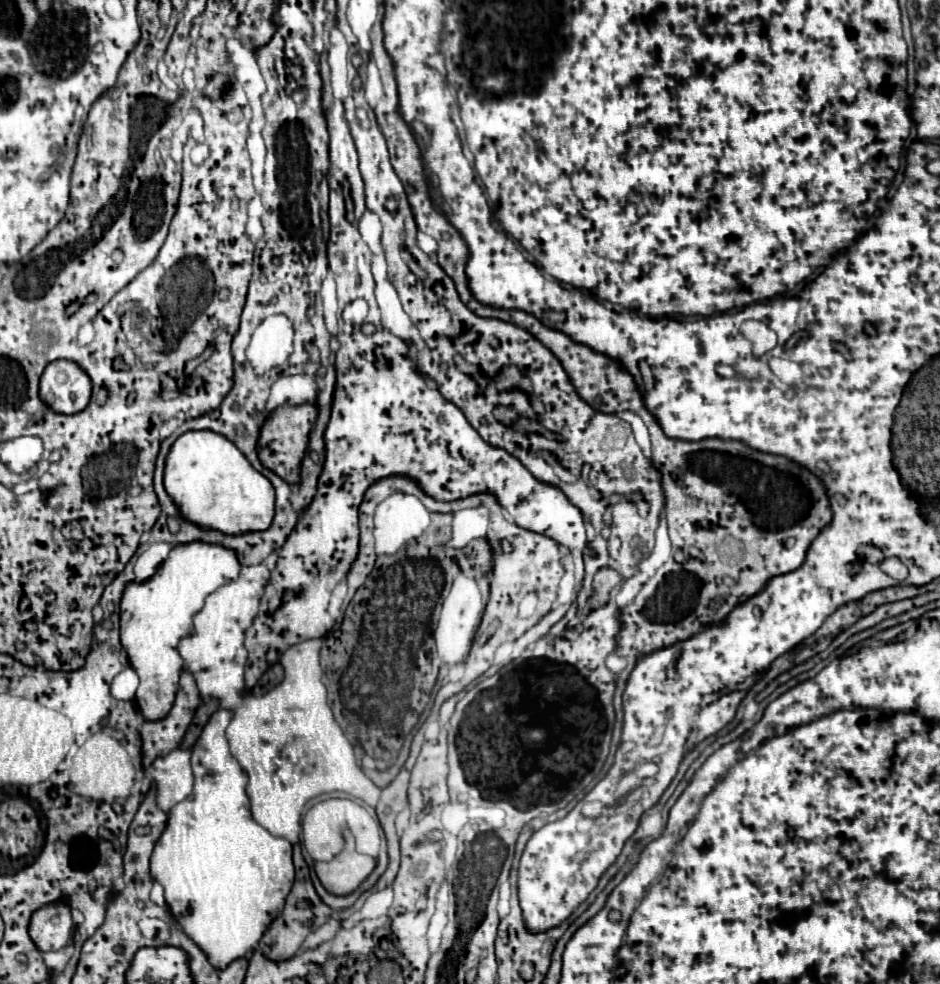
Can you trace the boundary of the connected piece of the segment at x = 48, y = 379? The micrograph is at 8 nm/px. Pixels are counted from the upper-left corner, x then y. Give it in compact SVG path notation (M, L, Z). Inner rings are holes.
M54 360L40 380L42 400L56 412L74 414L86 408L92 394L88 374L70 360Z

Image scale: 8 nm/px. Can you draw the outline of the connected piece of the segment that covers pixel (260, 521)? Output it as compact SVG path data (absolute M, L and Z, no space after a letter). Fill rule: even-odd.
M198 430L182 434L166 456L164 488L178 504L184 520L200 528L214 528L222 534L262 532L274 518L274 486L252 468L246 456L222 434Z

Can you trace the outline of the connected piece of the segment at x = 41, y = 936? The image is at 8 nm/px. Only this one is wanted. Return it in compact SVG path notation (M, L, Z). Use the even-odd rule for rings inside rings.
M48 904L32 914L30 938L40 952L60 950L68 944L74 930L70 908L66 904Z

